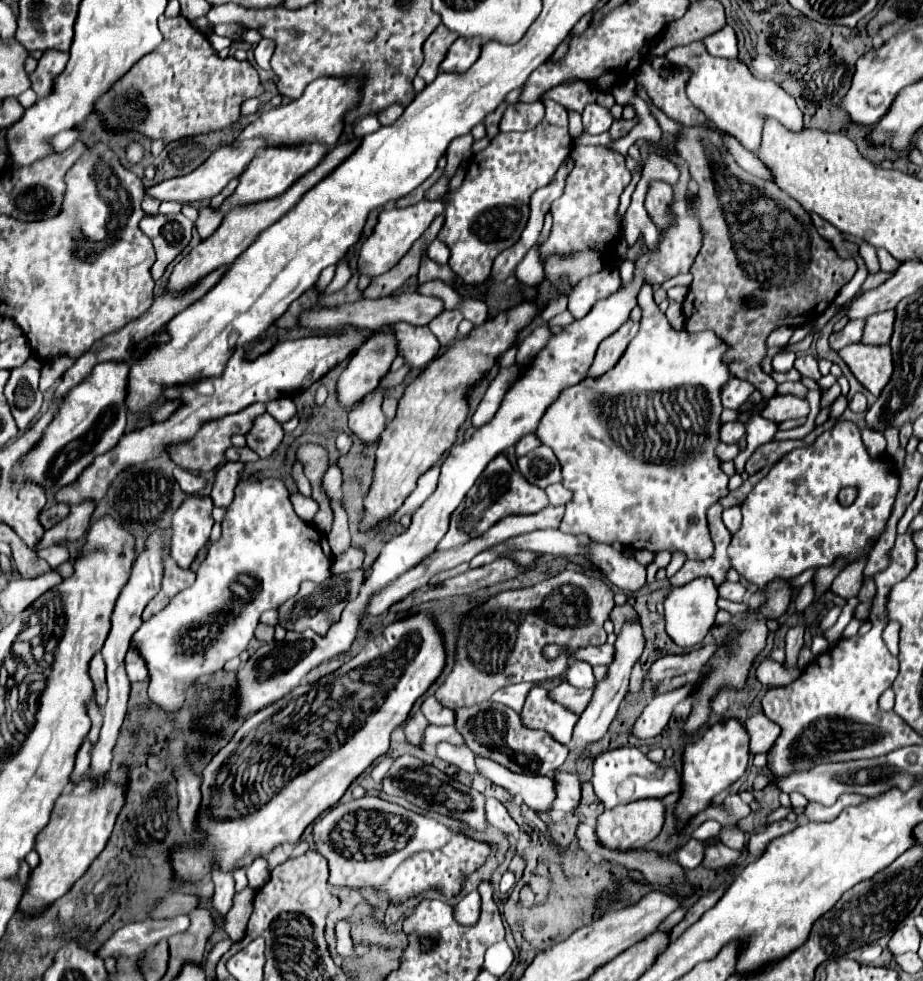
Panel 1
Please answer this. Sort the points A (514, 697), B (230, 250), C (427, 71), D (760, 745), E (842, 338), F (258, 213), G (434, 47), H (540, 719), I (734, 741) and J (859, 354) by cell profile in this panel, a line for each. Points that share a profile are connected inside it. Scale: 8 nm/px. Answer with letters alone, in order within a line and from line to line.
A
B F
C G
D
E
H
I
J

